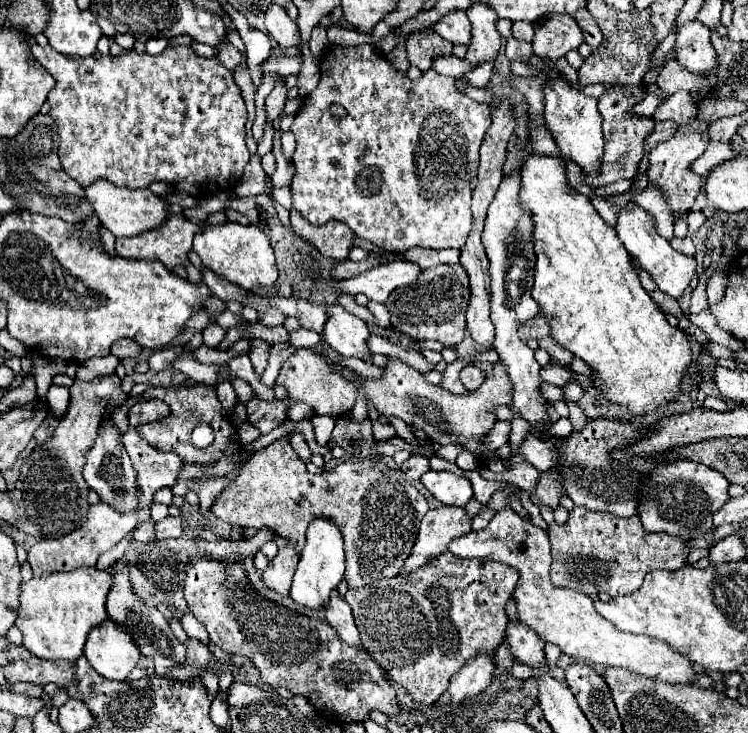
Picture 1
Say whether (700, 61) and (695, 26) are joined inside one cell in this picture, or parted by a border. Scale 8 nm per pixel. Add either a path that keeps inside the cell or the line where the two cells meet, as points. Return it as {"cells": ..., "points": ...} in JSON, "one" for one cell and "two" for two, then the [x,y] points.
{"cells":"one","points":[[699,54]]}

